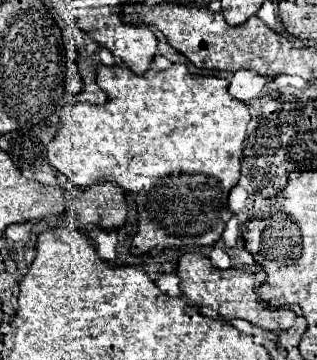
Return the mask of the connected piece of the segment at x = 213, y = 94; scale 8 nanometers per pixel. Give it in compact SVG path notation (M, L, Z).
M172 63L166 71L152 73L152 75L148 71L144 75L134 75L128 67L122 67L122 65L98 65L96 67L96 83L100 85L102 91L106 91L108 101L102 107L94 107L90 103L82 103L82 101L74 99L72 103L68 103L62 109L62 113L60 113L60 131L56 133L56 137L48 145L48 163L54 169L58 169L60 173L68 175L70 181L78 187L88 187L88 183L98 183L98 181L114 181L114 183L122 185L122 189L126 193L132 195L132 199L138 207L138 213L140 213L140 227L138 227L138 233L132 239L132 249L130 249L134 255L144 255L154 247L194 249L194 247L214 245L222 237L224 227L226 227L228 219L232 217L232 213L228 209L228 193L240 179L240 157L242 157L244 141L246 141L246 127L252 119L250 111L248 111L248 105L234 99L228 93L228 79L190 73L184 63Z

